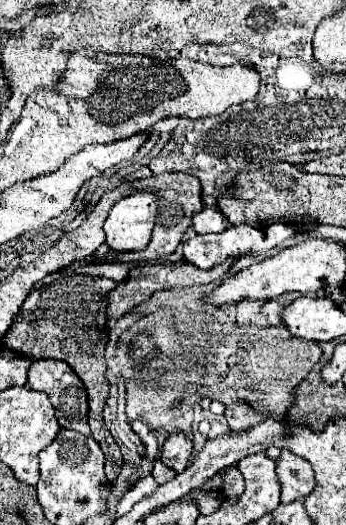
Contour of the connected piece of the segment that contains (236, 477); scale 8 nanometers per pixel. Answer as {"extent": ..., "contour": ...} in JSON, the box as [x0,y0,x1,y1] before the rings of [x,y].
{"extent":[222,465,245,498],"contour":[[[236,465],[226,467],[226,469],[222,471],[222,481],[224,481],[222,493],[224,493],[224,496],[227,498],[238,497],[245,489],[244,477],[242,473],[236,469]]]}

